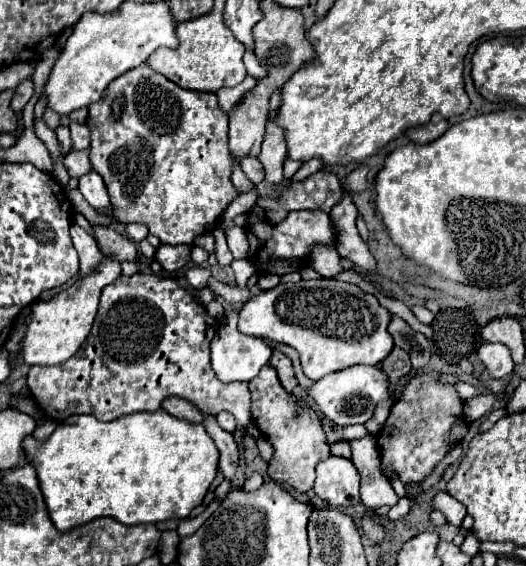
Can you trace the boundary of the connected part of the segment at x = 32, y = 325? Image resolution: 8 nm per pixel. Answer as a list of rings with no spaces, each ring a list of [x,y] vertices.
[[[103,254],[101,264],[91,274],[79,278],[73,284],[73,288],[53,296],[47,302],[41,300],[35,302],[31,306],[31,320],[29,320],[27,336],[23,340],[23,350],[21,350],[23,362],[27,362],[29,366],[35,364],[49,366],[49,364],[61,364],[67,358],[71,358],[91,332],[103,288],[113,284],[119,276],[121,276],[121,262],[109,254]]]

